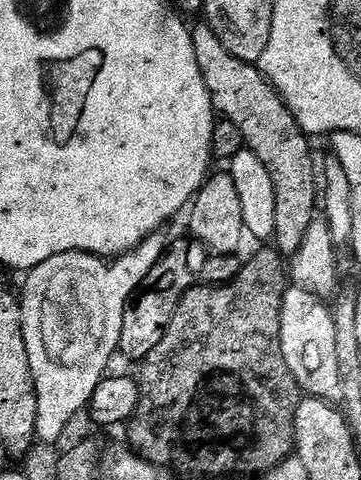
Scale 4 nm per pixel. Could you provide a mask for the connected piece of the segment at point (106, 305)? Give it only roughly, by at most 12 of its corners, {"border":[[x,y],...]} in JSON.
{"border":[[151,234],[110,260],[61,252],[21,293],[36,439],[91,405],[139,285]]}

